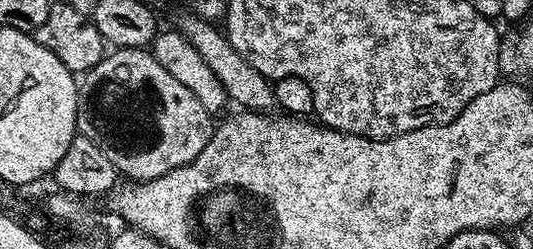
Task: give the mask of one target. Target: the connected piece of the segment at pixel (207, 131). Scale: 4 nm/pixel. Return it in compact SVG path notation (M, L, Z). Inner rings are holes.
M145 48L110 51L93 69L84 73L77 89L78 133L92 140L102 139L100 146L111 166L115 166L122 177L133 182L163 178L163 174L190 164L213 137L214 127L214 117L205 109L203 102L199 102L199 98L195 98L195 94L191 94L183 82L178 82L169 71L163 70L163 66L155 62L152 51ZM105 108L113 112L130 112L130 116L125 124L111 125L104 140L101 137L101 123L105 120Z

